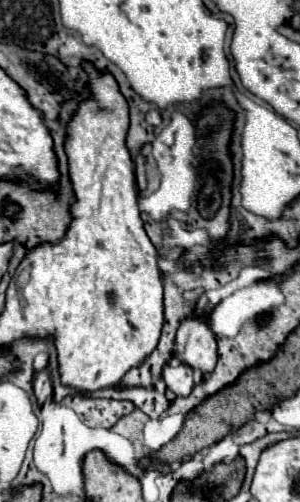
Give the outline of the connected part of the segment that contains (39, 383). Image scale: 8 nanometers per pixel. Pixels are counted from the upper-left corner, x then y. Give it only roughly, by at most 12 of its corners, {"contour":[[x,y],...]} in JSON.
{"contour":[[49,369],[37,373],[33,381],[35,397],[43,403],[53,393]]}

